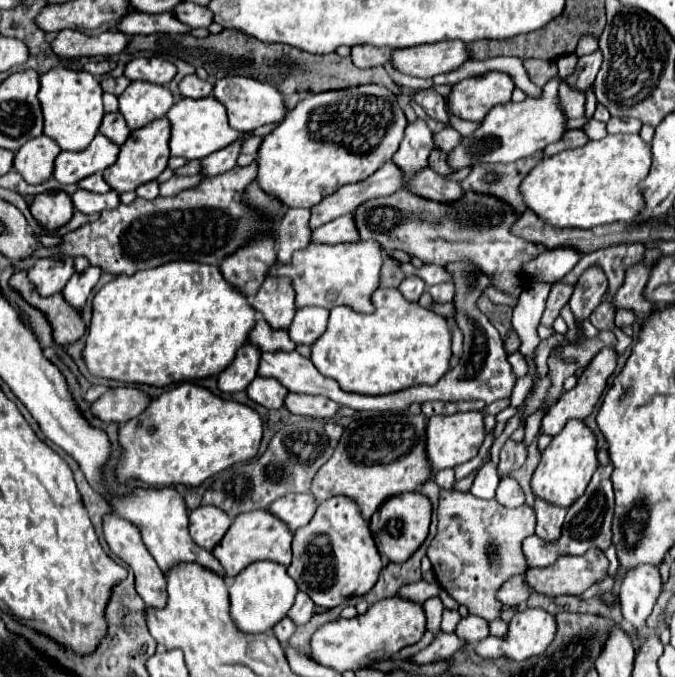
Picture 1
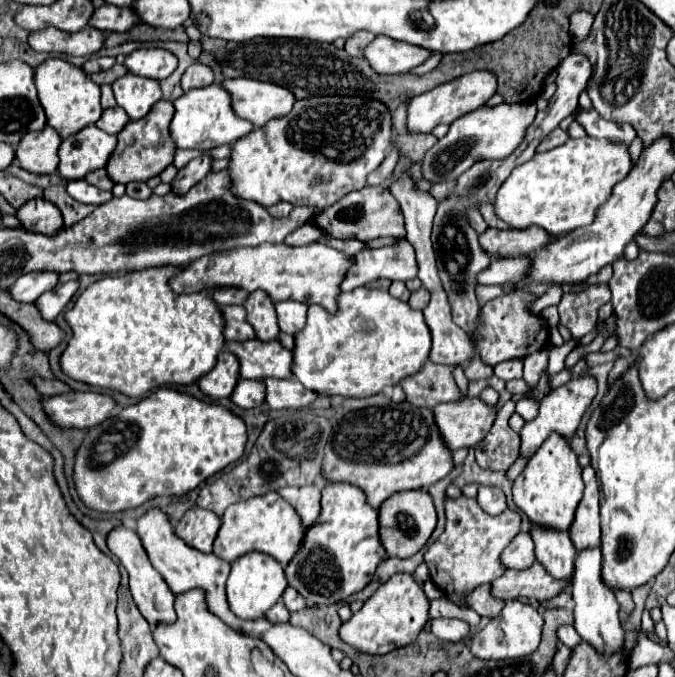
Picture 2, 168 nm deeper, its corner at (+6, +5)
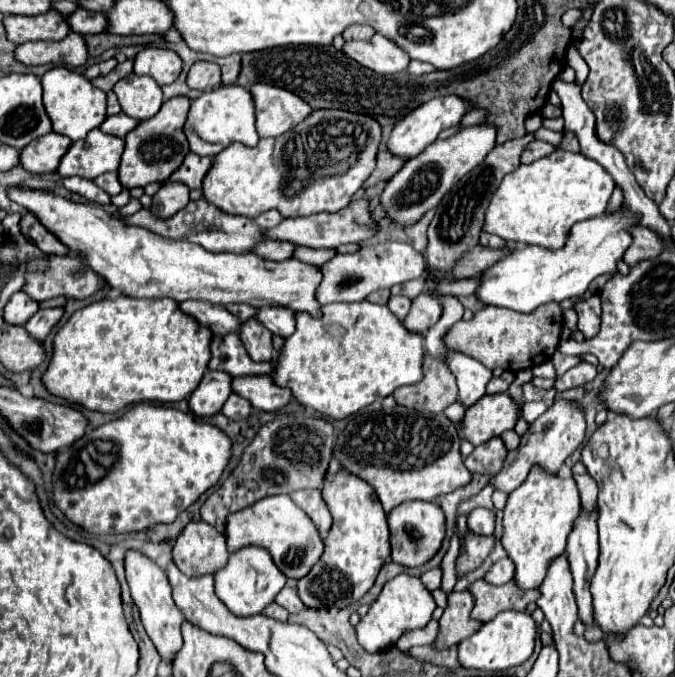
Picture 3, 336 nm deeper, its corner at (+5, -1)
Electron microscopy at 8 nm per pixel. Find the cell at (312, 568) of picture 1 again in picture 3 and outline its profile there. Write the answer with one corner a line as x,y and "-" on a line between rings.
339,469
335,475
327,475
323,499
333,517
333,525
329,535
323,539
325,551
321,559
297,581
297,591
307,607
345,609
357,603
373,587
379,569
391,555
387,515
375,491
345,469

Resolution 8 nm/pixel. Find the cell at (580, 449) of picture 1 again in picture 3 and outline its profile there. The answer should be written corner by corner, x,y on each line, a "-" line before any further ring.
533,465
527,481
523,481
513,493
509,493
503,527
505,535
501,537
507,555
515,563
515,583
521,589
535,589
543,583
545,571
551,559
565,553
565,541
581,513
581,499
577,483
555,473
545,473
539,465

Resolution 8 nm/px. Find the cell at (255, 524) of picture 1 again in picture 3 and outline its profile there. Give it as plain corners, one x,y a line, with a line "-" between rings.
289,495
285,497
267,497
257,503
253,503
249,509
243,509
241,513
231,513
227,517
227,551
235,553
237,549
255,545
269,551
275,565
289,577
289,579
301,579
315,561
319,561
323,553
323,541
313,525
313,521
299,509

